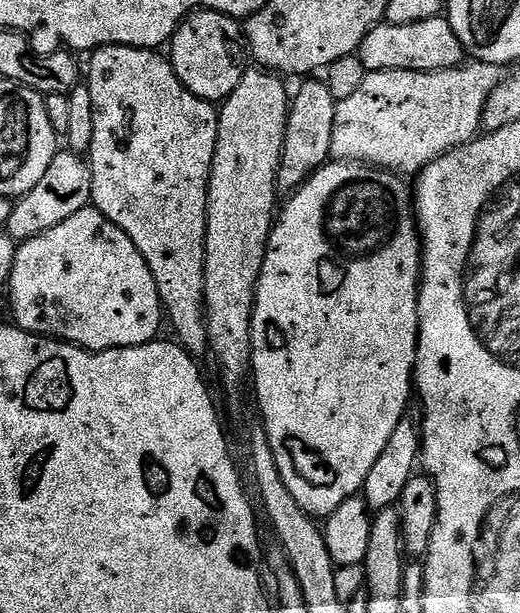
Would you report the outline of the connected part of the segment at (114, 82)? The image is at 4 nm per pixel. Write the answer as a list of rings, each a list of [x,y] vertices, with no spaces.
[[[101,46],[97,50],[90,51],[89,58],[91,63],[85,66],[85,84],[89,88],[89,96],[93,100],[93,144],[89,151],[89,165],[91,167],[91,201],[96,210],[106,216],[113,224],[117,224],[117,228],[121,228],[125,232],[125,236],[129,236],[129,240],[133,240],[133,244],[137,248],[137,252],[141,252],[141,256],[145,260],[145,264],[149,264],[149,272],[153,272],[153,280],[157,284],[157,292],[159,299],[163,302],[166,321],[171,322],[171,326],[175,329],[174,337],[177,339],[178,345],[182,346],[188,354],[192,356],[206,355],[209,347],[207,344],[207,320],[203,312],[203,261],[205,260],[205,252],[203,247],[207,245],[207,187],[211,180],[211,165],[213,164],[213,156],[217,148],[217,136],[219,135],[219,110],[212,103],[205,101],[204,98],[198,98],[188,92],[181,84],[181,80],[175,75],[175,70],[171,67],[170,61],[166,57],[162,58],[162,53],[154,50],[138,50],[132,46]]]

